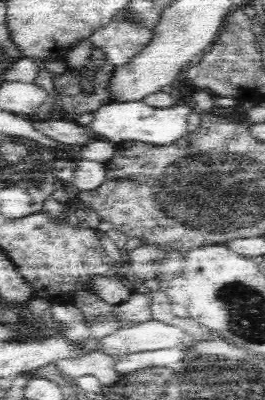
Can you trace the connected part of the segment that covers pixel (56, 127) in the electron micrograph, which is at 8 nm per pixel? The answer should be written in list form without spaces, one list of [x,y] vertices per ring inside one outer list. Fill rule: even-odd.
[[[36,119],[33,127],[43,135],[62,143],[63,145],[87,146],[97,142],[86,126],[80,126],[75,121]]]

